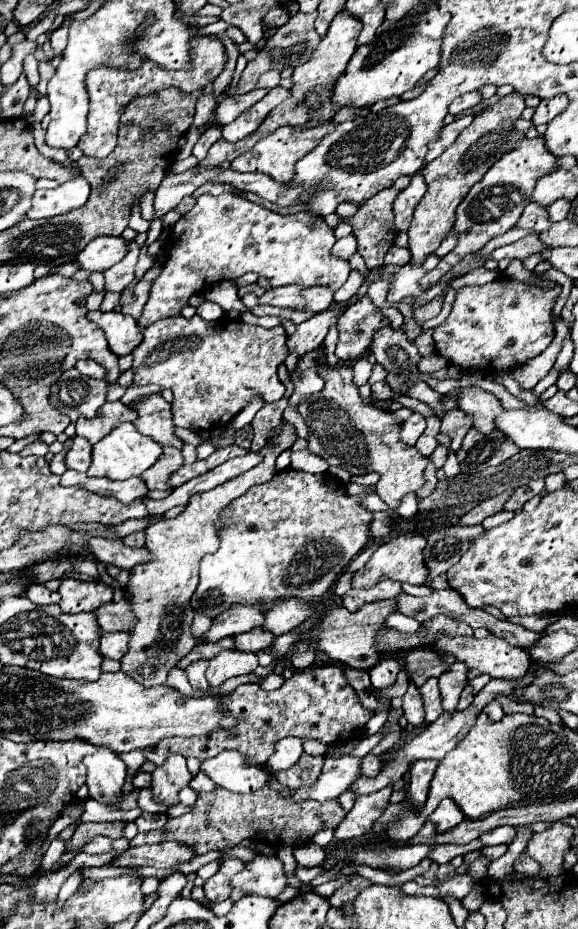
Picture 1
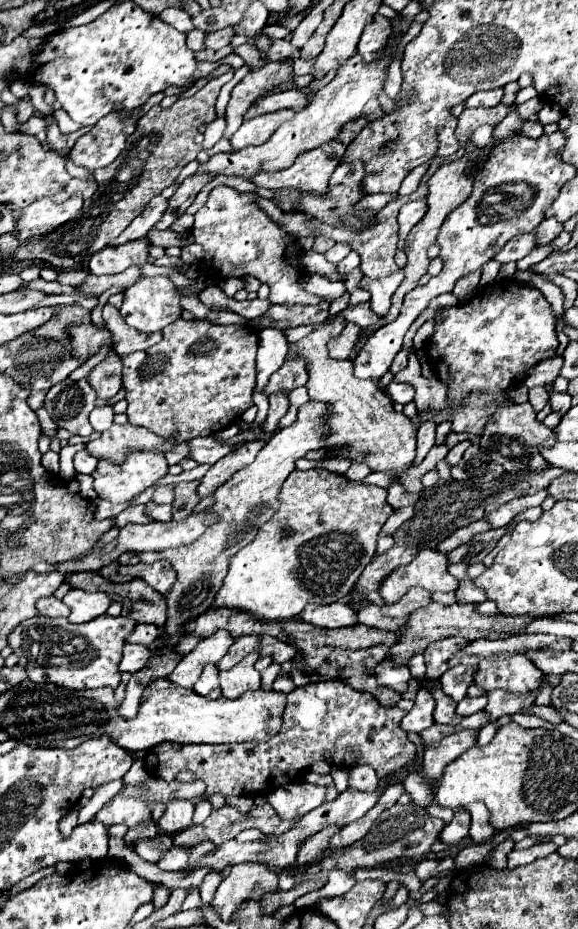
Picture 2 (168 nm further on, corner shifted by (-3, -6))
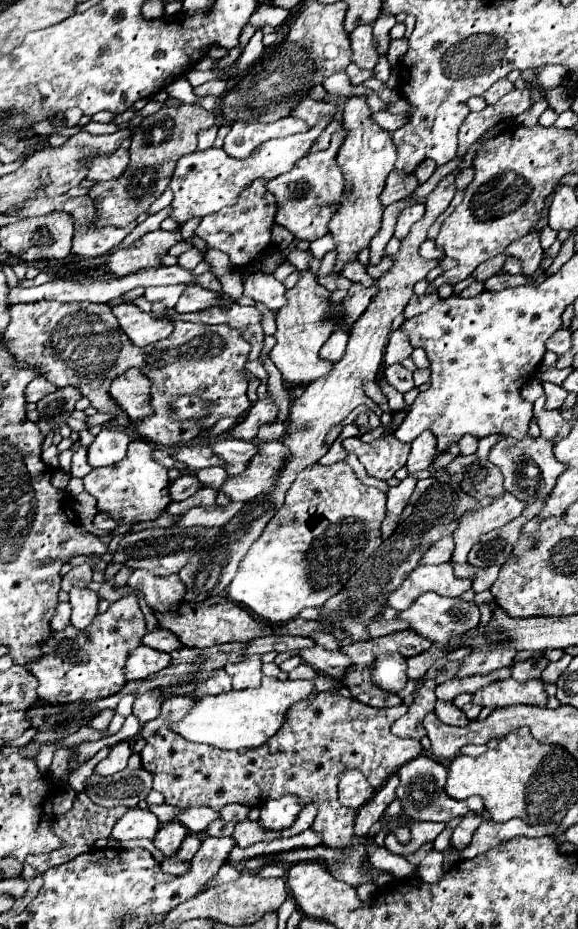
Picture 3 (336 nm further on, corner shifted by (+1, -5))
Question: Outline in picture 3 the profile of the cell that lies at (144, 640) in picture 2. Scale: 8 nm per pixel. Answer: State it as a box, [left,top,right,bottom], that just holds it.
[142,628,182,652]

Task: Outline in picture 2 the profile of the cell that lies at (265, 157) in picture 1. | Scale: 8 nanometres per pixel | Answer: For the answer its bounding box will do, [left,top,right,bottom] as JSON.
[254,139,346,195]

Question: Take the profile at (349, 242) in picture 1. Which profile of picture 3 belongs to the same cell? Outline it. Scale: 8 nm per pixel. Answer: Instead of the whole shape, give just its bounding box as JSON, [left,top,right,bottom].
[340,260,374,286]

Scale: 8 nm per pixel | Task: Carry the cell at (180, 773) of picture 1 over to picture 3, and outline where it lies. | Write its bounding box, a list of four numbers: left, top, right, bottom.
[154,820,188,856]

